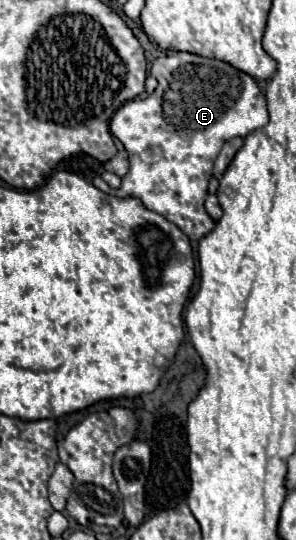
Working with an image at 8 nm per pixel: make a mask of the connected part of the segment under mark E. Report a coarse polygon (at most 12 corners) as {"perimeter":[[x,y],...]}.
{"perimeter":[[158,56],[158,88],[110,132],[120,188],[190,240],[222,144],[268,124],[254,78],[220,60]]}

